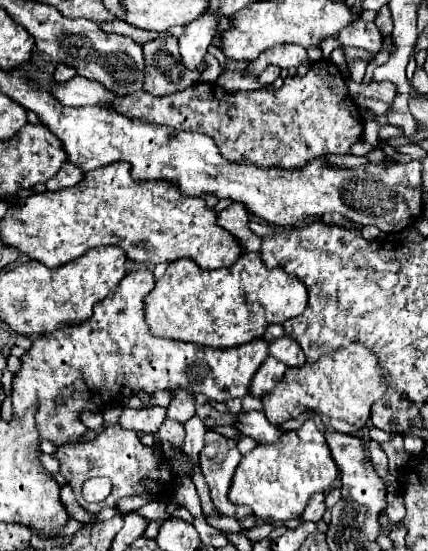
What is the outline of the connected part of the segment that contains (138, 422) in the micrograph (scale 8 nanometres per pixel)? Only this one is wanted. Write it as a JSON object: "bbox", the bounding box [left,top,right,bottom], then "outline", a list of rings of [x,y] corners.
{"bbox":[119,406,165,434],"outline":[[[149,406],[141,410],[123,408],[119,416],[119,424],[123,428],[143,432],[143,434],[157,434],[163,420],[165,420],[165,408],[159,408],[159,406]]]}

